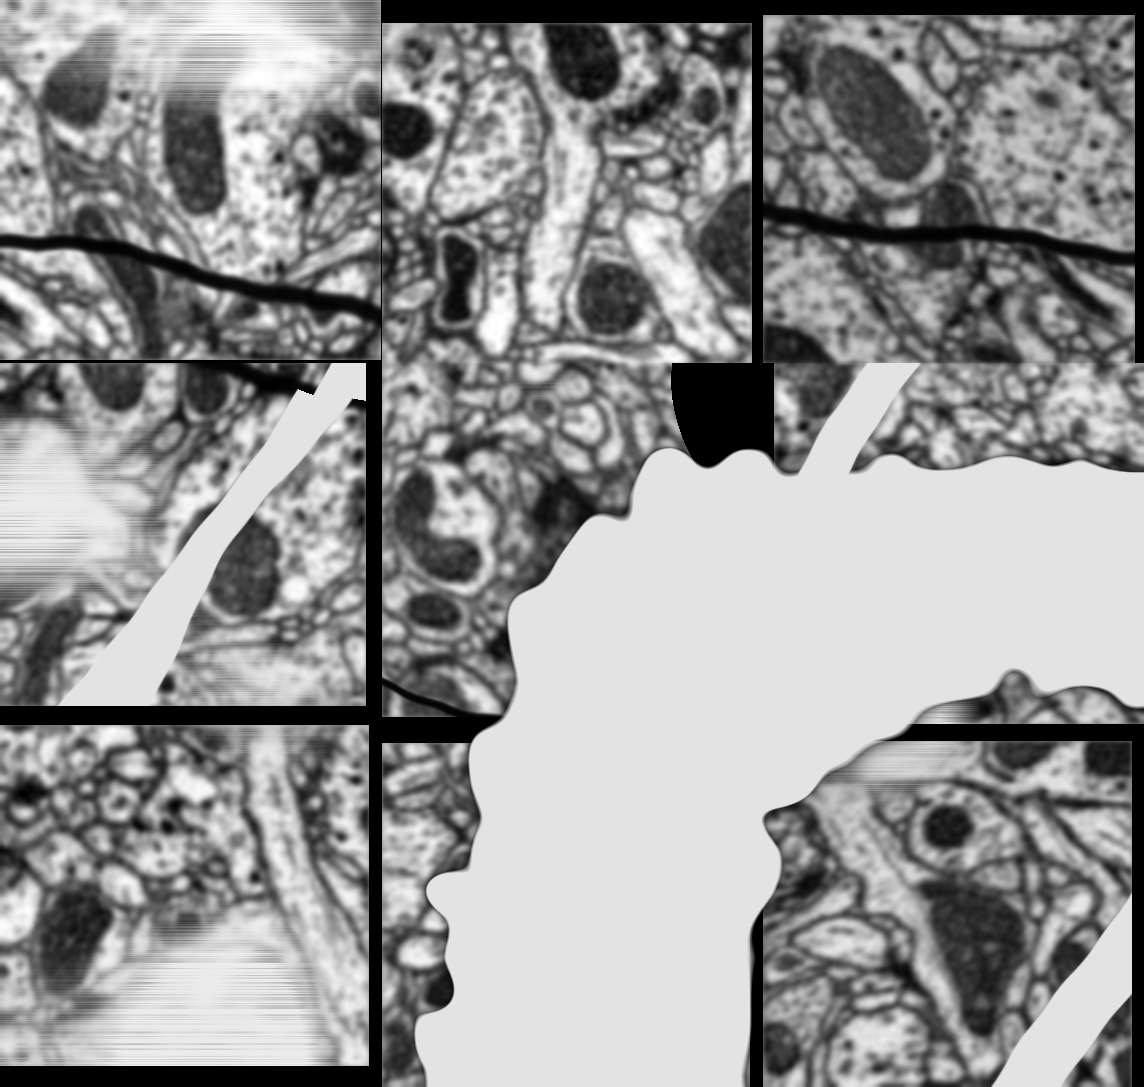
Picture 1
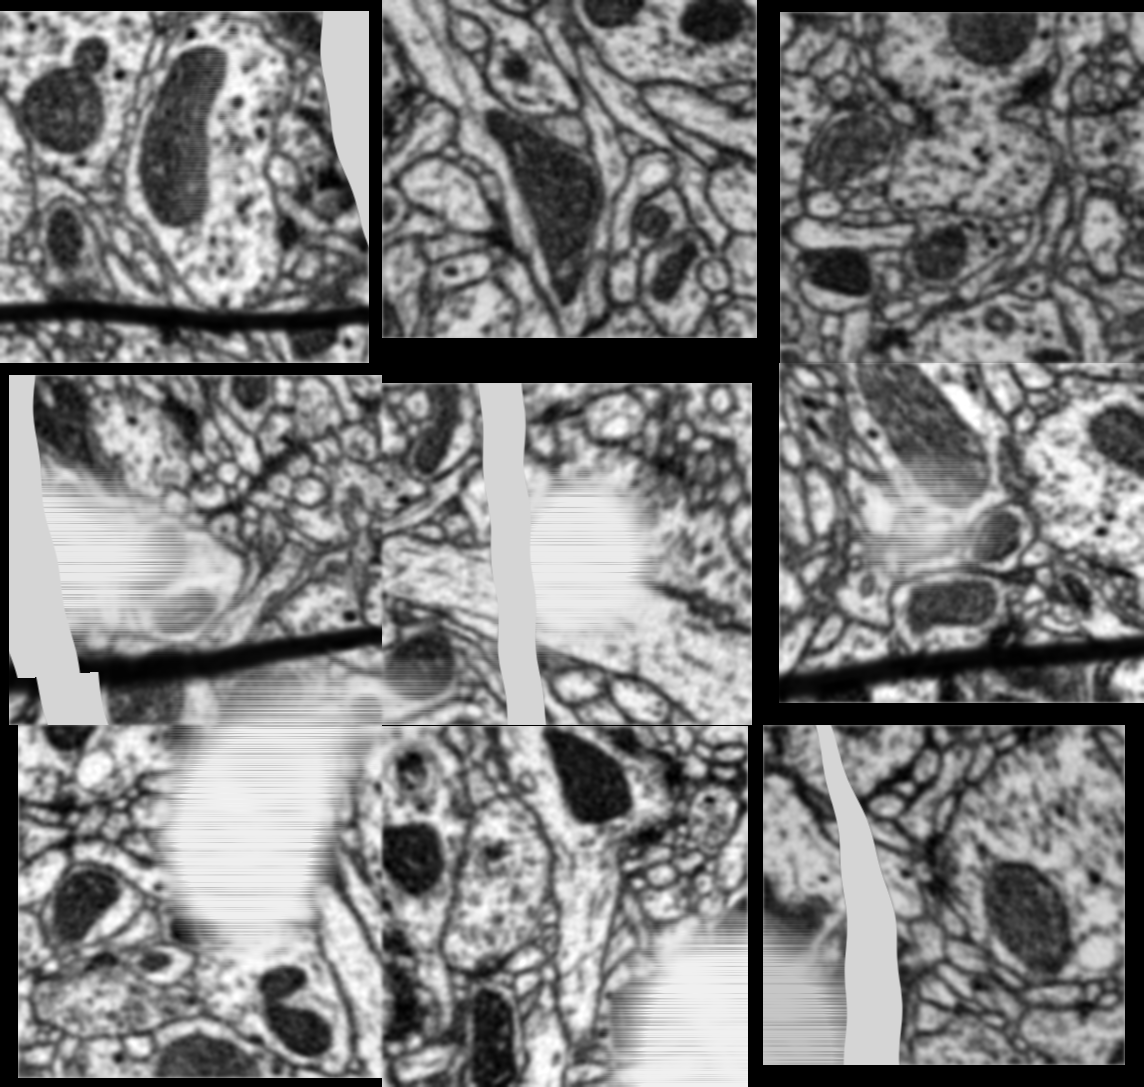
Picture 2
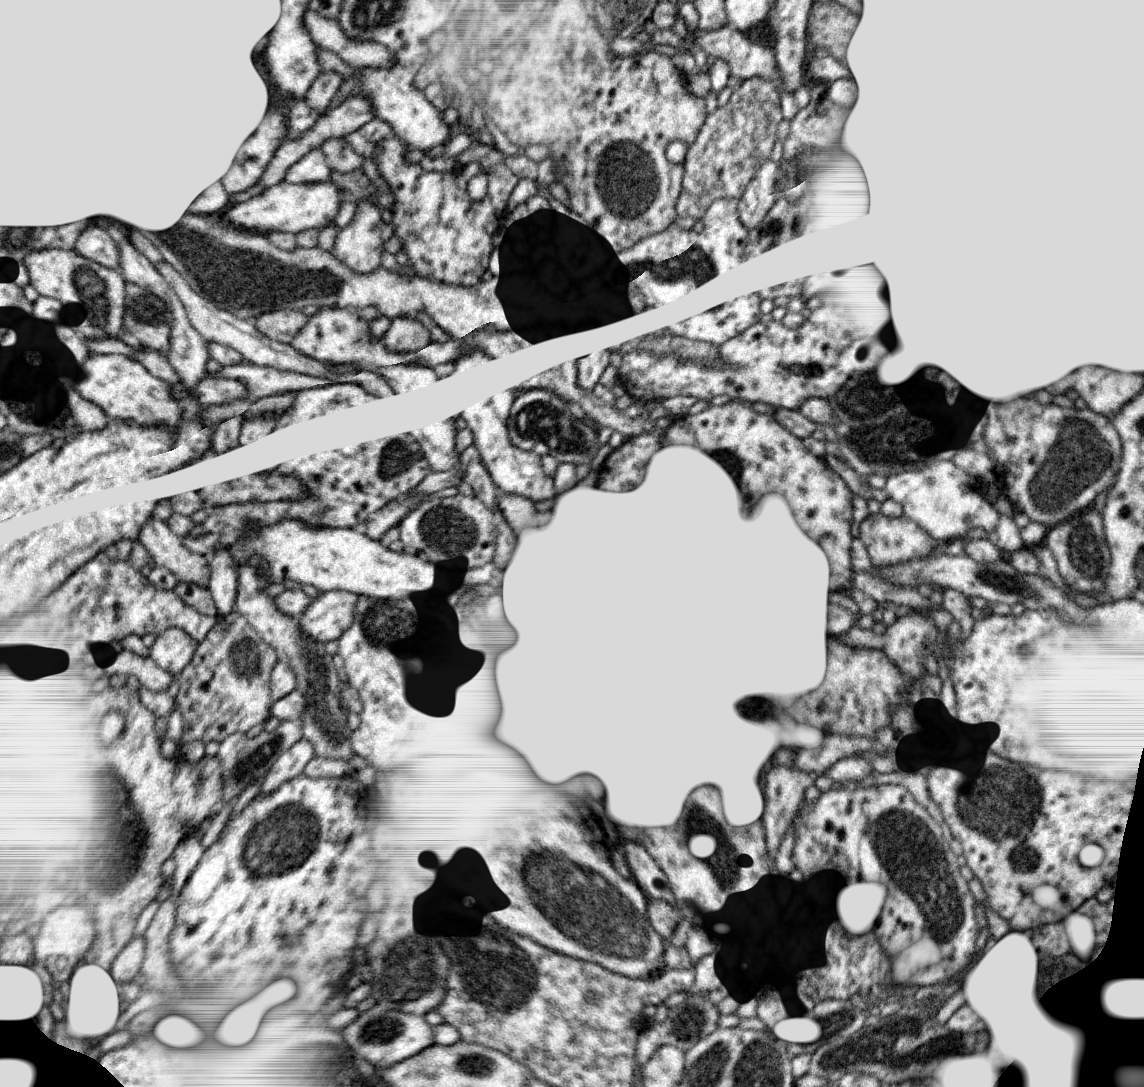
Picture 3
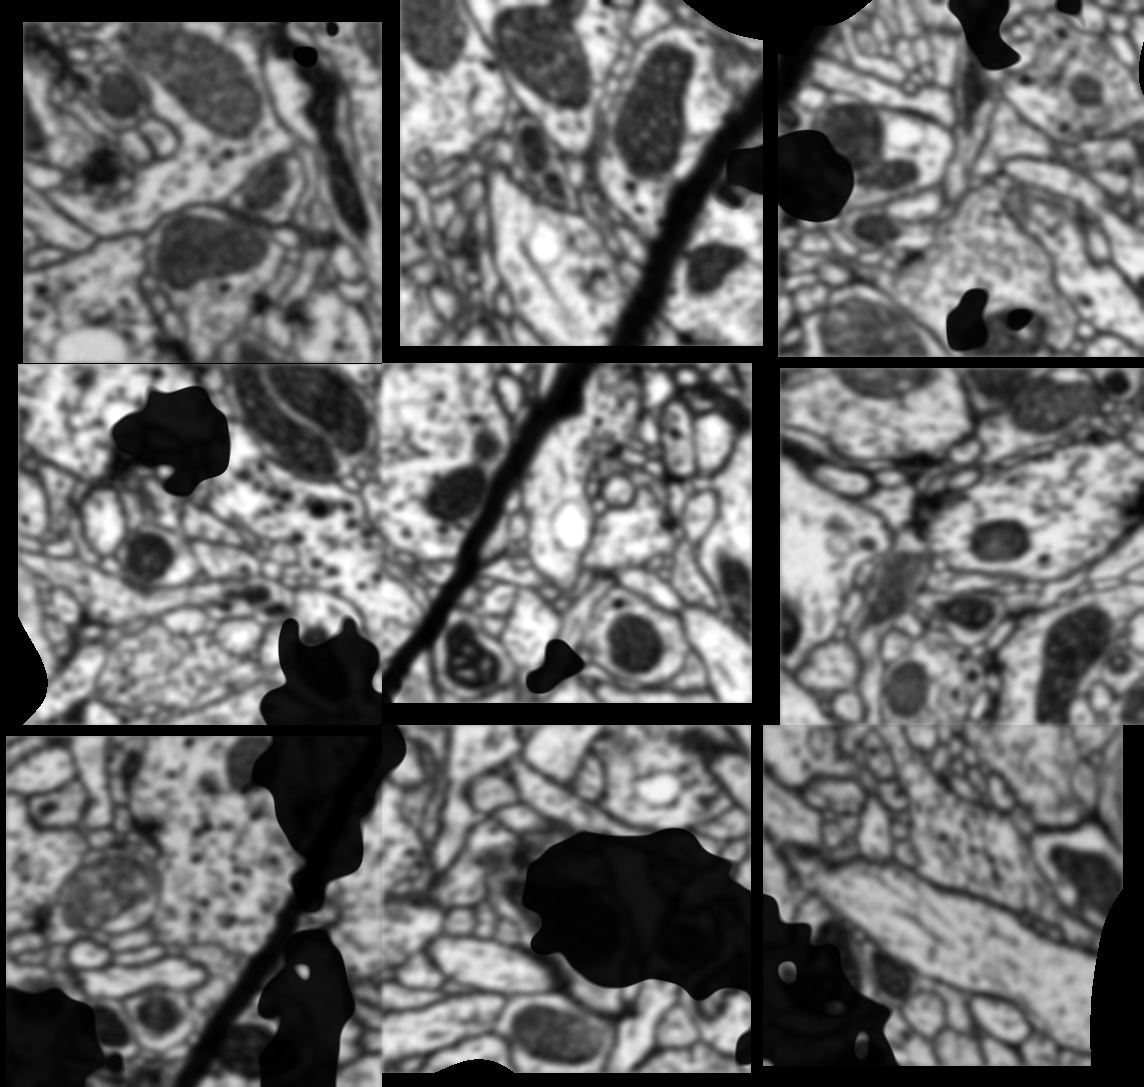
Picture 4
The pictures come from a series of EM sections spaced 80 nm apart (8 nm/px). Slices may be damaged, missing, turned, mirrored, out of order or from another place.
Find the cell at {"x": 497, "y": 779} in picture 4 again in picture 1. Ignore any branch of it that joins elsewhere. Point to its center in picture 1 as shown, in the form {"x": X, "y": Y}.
{"x": 897, "y": 806}

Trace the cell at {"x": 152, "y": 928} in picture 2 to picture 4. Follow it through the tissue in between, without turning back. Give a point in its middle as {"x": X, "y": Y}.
{"x": 188, "y": 621}

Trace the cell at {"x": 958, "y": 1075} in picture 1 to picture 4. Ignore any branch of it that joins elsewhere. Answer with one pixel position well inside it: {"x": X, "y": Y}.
{"x": 563, "y": 1048}

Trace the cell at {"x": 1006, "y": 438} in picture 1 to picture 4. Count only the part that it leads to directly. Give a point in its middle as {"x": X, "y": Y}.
{"x": 921, "y": 728}

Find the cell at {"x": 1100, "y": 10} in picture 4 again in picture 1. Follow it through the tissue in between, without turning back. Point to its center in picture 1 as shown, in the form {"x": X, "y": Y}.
{"x": 646, "y": 366}

